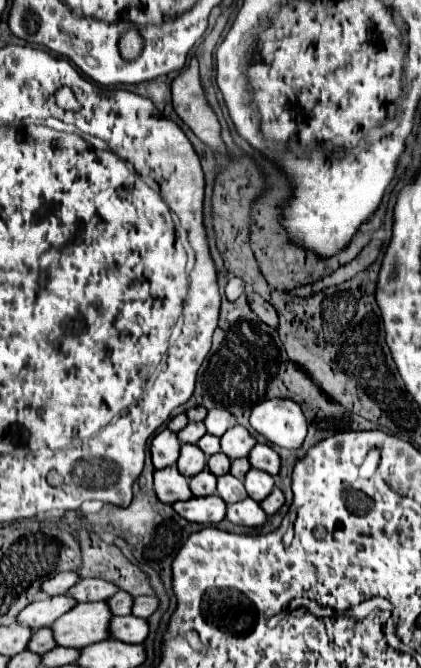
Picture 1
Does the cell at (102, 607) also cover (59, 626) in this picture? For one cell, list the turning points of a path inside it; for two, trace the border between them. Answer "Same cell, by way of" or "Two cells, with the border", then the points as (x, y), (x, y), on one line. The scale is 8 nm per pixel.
Same cell, by way of (80, 623)

